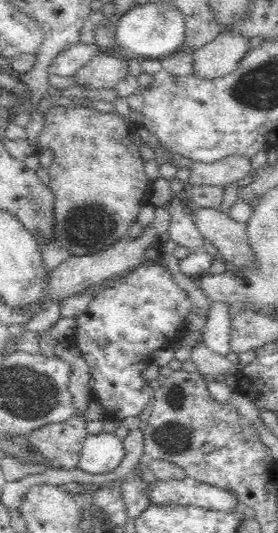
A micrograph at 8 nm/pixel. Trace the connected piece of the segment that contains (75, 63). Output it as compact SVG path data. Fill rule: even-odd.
M82 42L75 43L59 53L50 63L48 67L48 75L54 74L60 77L72 77L74 73L78 73L78 69L100 51L100 47L96 43L84 44Z

